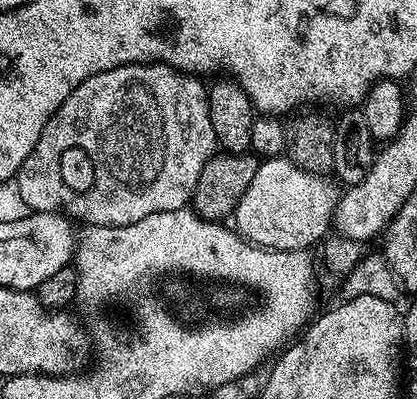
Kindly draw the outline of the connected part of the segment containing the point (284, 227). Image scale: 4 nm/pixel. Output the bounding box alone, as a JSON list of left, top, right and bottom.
[237,156,338,250]

